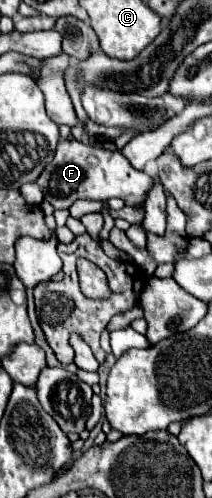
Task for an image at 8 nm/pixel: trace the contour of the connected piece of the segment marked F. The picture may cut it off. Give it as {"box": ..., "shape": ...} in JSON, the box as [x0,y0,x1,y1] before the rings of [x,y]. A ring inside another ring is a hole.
{"box":[38,139,154,209],"shape":[[[66,139],[58,143],[56,155],[50,165],[44,167],[38,177],[38,185],[44,189],[44,199],[54,205],[54,209],[68,209],[76,199],[96,199],[108,201],[110,197],[120,197],[126,205],[140,209],[146,201],[154,179],[144,171],[138,171],[120,151],[102,149],[96,145],[86,145],[76,139]]]}

